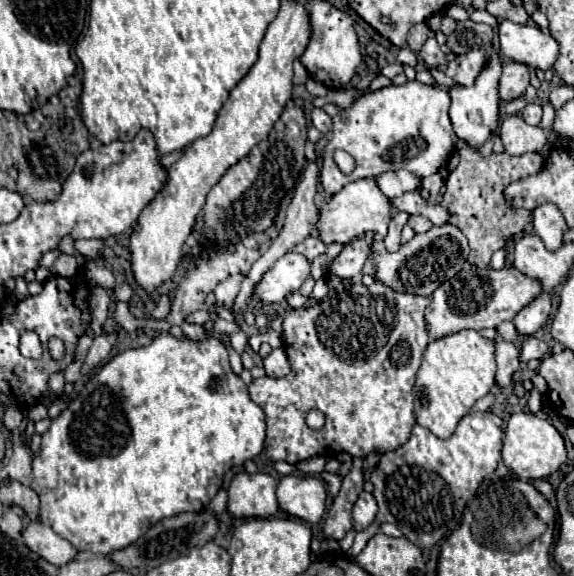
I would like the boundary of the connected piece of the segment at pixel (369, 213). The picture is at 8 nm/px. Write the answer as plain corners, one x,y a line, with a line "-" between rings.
360,179
354,183
348,183
346,187
342,187
342,191
334,193
330,197
330,201
322,203
318,207
318,221
316,221
316,233
318,239
326,245
330,243
350,243
354,237
360,237
368,231
378,233
382,231
388,221
390,221
390,199
386,195
382,195
382,191
378,191
378,185
374,183
374,179

